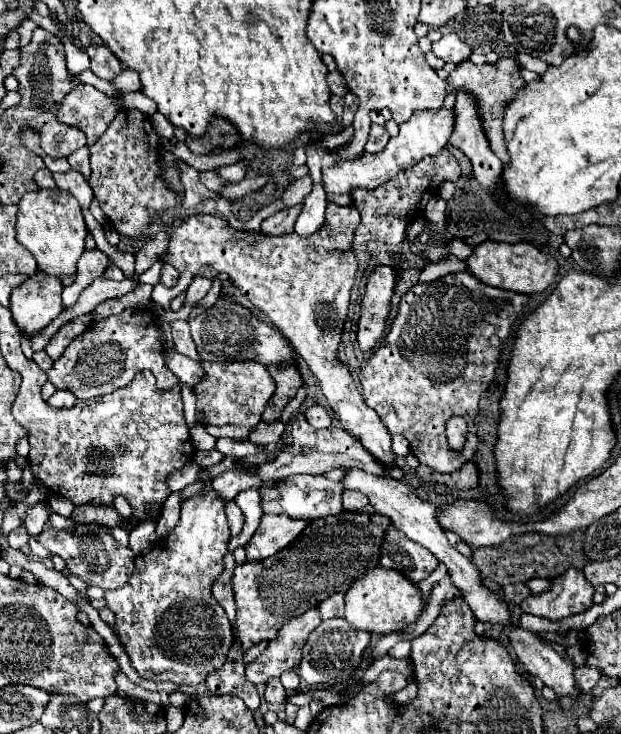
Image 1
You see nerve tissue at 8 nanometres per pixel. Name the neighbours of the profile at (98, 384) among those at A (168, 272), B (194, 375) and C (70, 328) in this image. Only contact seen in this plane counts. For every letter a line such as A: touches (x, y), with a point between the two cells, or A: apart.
A: apart
B: touches (170, 368)
C: touches (72, 341)

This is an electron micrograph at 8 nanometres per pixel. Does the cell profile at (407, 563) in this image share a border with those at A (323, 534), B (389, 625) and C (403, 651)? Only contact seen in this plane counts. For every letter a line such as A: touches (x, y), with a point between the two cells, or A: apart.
A: touches (381, 545)
B: touches (401, 574)
C: apart

